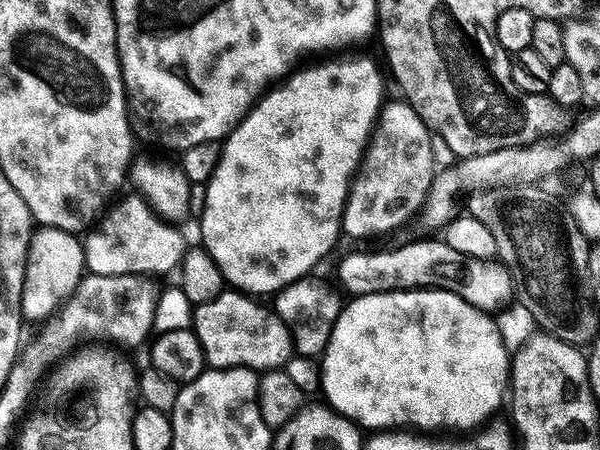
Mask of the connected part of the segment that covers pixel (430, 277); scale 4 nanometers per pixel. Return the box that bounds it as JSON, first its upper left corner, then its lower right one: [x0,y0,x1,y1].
[337,240,463,296]

